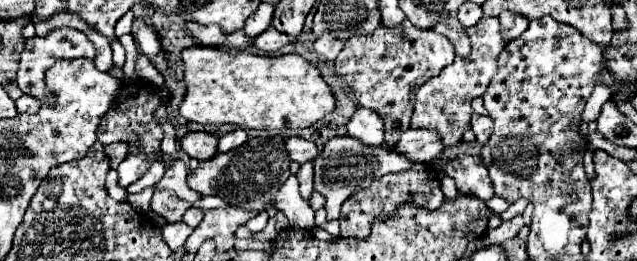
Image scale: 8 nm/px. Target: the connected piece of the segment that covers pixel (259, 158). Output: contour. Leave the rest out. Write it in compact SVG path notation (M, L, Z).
M252 137L244 145L228 153L216 153L212 159L202 161L198 169L188 175L188 185L198 189L200 195L218 195L228 205L242 209L260 211L266 201L270 201L280 185L290 175L290 157L286 151L284 137Z

